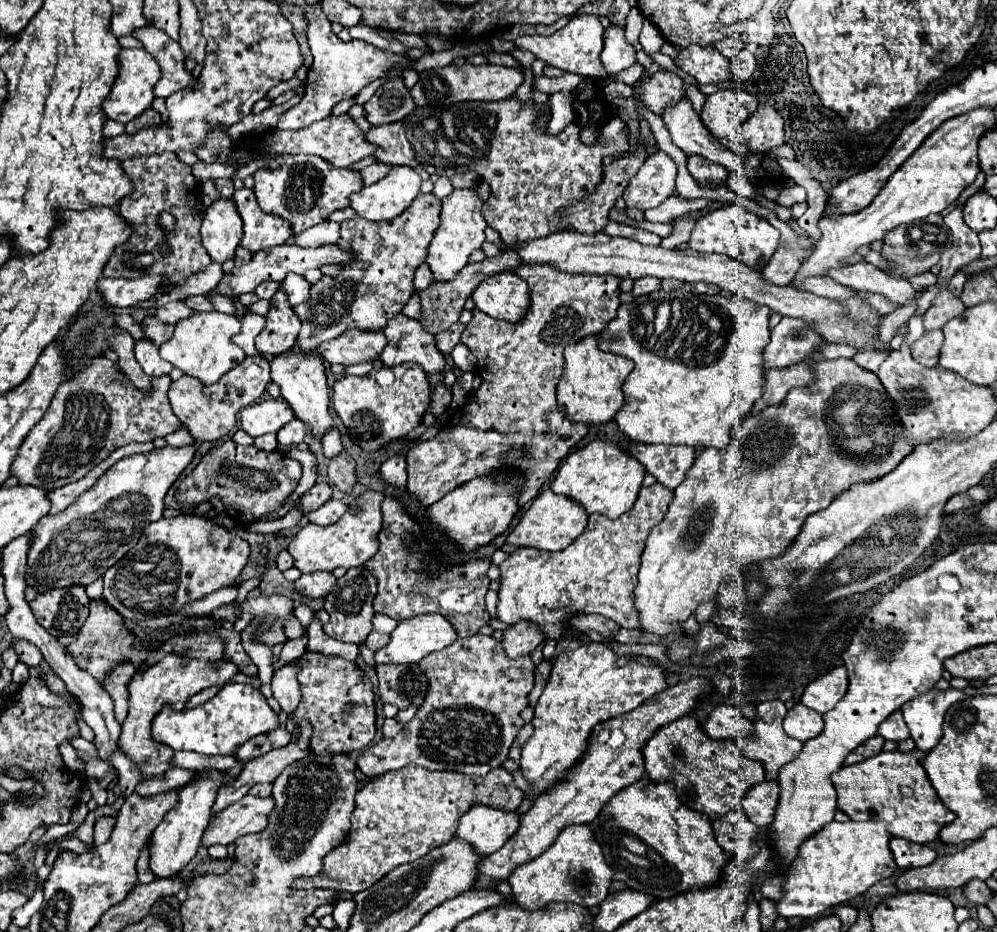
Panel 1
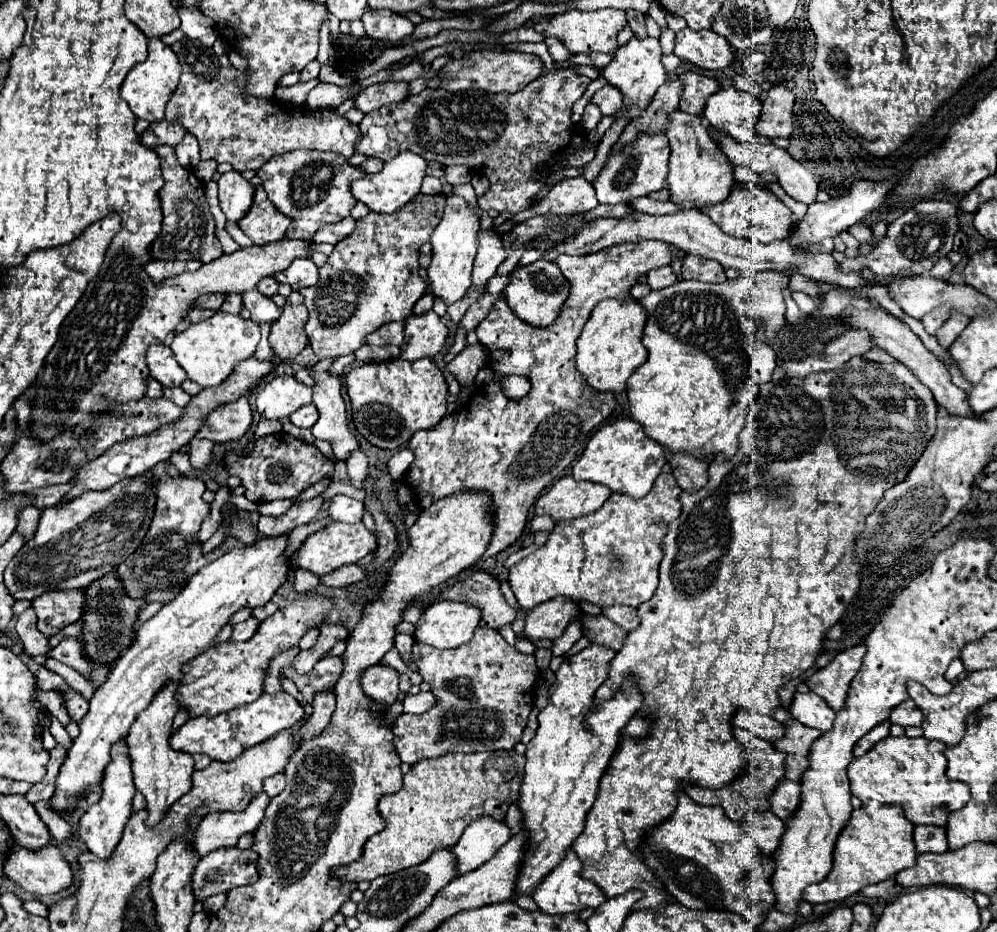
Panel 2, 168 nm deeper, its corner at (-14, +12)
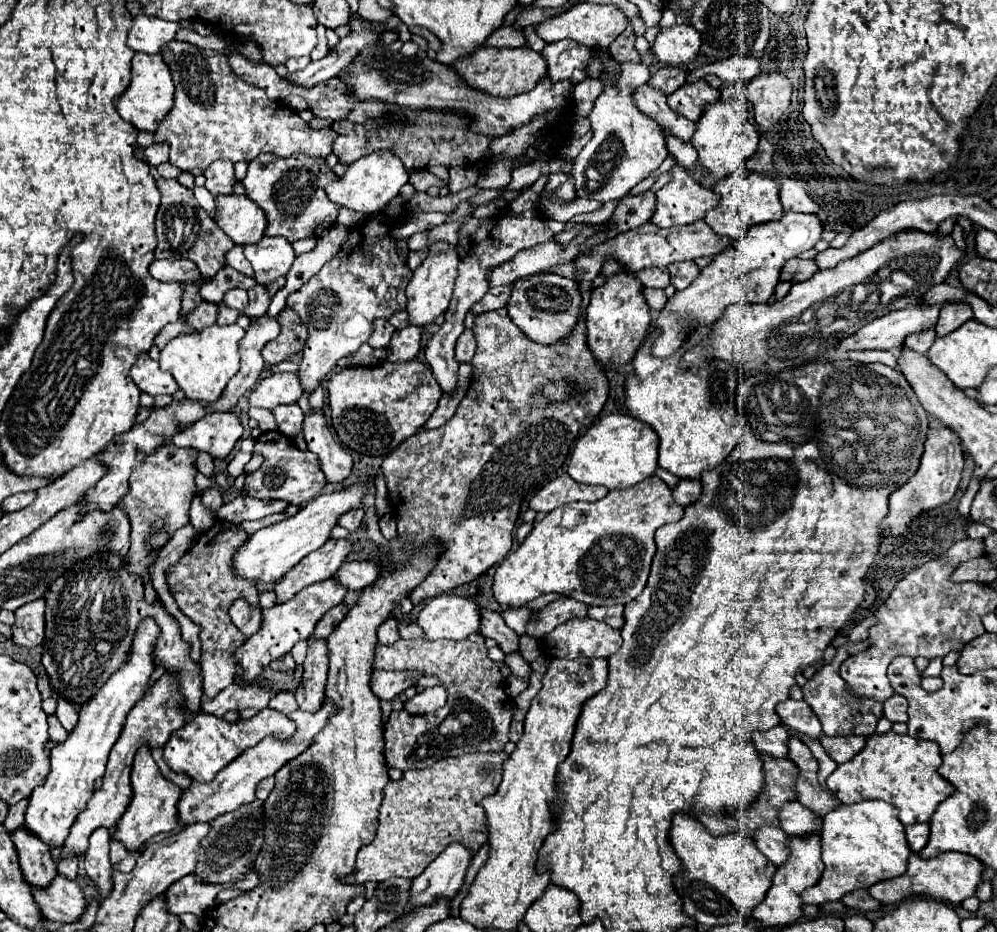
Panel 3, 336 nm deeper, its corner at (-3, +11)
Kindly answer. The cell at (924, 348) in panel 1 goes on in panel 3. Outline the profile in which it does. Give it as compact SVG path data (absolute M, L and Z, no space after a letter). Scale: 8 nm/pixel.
M945 304L941 308L941 316L935 326L935 332L937 336L945 336L971 318L973 318L973 310L969 308L969 304Z

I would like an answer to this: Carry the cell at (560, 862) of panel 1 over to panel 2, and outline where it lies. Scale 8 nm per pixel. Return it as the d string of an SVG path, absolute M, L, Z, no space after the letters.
M568 847L564 859L556 865L556 869L552 869L532 891L532 899L536 901L538 909L550 915L564 915L564 913L578 913L586 907L602 905L606 901L606 895L602 893L602 889L594 881L580 877L580 873L582 873L582 861L574 853L574 849Z

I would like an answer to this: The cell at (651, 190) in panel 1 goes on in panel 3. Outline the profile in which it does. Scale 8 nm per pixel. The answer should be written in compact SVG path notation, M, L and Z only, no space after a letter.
M621 64L621 76L613 82L607 80L605 92L595 100L595 108L589 114L591 120L591 142L577 154L573 160L571 176L575 180L575 190L579 198L591 198L601 204L609 200L621 200L629 194L629 190L645 180L649 174L653 174L661 162L669 156L665 148L665 138L661 134L661 128L655 124L655 120L647 118L637 106L633 104L633 88L645 84L649 80L649 68L639 64Z

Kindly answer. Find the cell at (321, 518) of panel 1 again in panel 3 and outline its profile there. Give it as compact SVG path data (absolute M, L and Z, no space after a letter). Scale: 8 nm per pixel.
M357 508L357 510L353 510L353 512L347 512L347 516L341 516L339 526L343 526L343 528L349 530L349 532L353 532L353 530L357 530L357 528L363 526L363 518L365 518L365 510Z

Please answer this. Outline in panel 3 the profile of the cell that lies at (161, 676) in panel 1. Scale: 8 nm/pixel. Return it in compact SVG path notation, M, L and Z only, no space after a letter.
M139 748L133 762L131 772L131 786L133 786L133 800L127 806L127 812L117 822L117 830L113 834L113 840L119 840L129 852L143 852L147 848L147 840L161 832L171 832L181 824L177 816L177 802L181 798L181 790L165 780L157 768L157 764L151 758L151 752L147 748Z

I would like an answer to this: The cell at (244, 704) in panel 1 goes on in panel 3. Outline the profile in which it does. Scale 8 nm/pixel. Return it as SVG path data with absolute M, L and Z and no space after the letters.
M271 708L261 710L249 720L239 720L237 724L229 724L223 718L215 718L211 714L201 712L171 734L169 742L163 748L163 758L173 772L187 774L191 780L197 782L211 782L219 770L223 770L239 754L243 754L247 748L255 746L267 736L273 736L281 742L289 740L293 736L293 722L285 714Z

